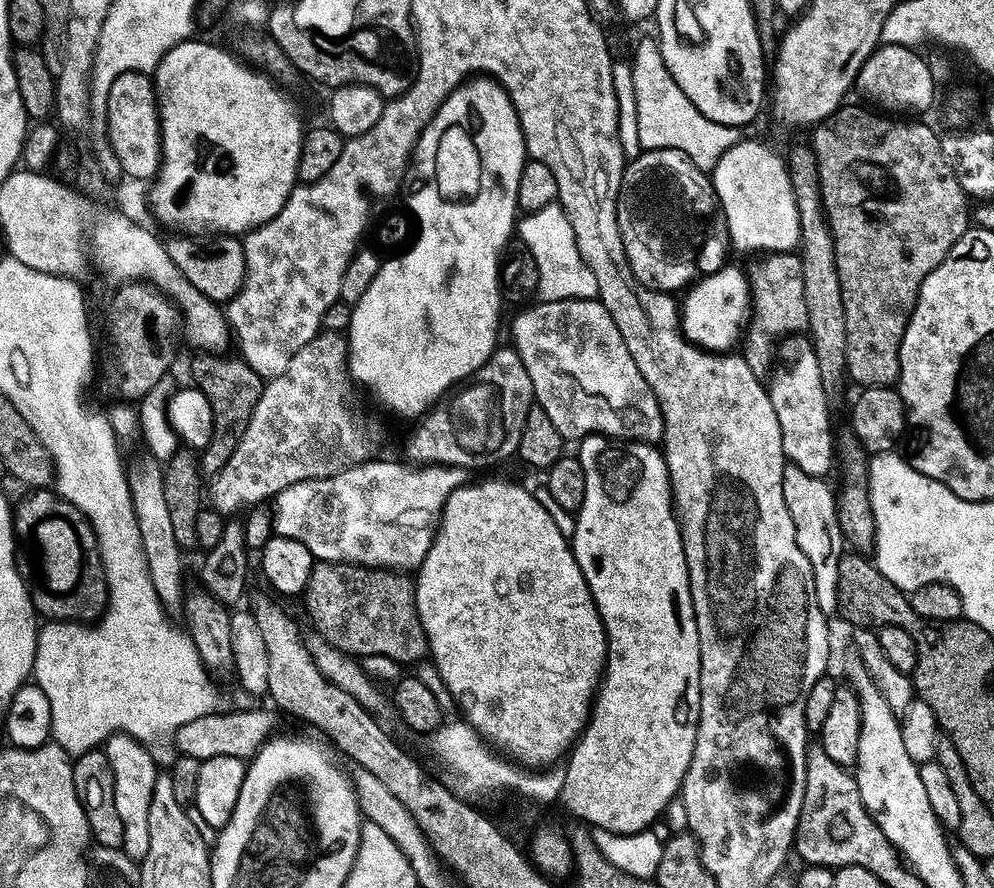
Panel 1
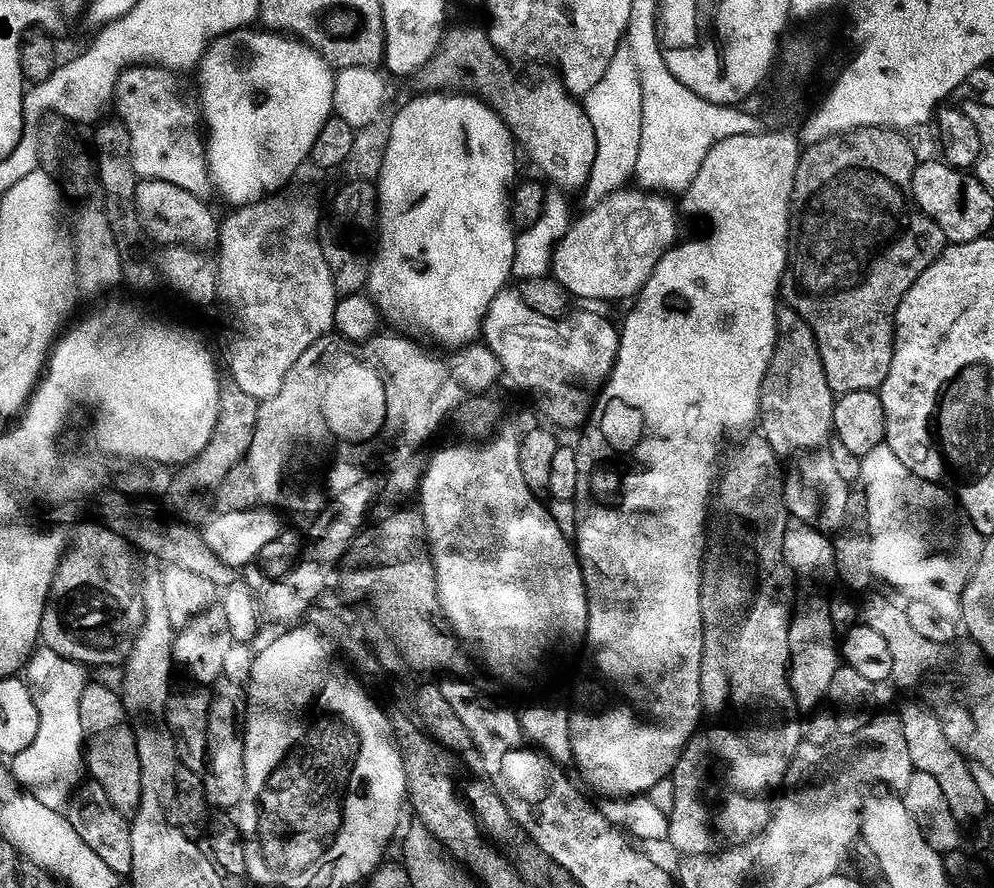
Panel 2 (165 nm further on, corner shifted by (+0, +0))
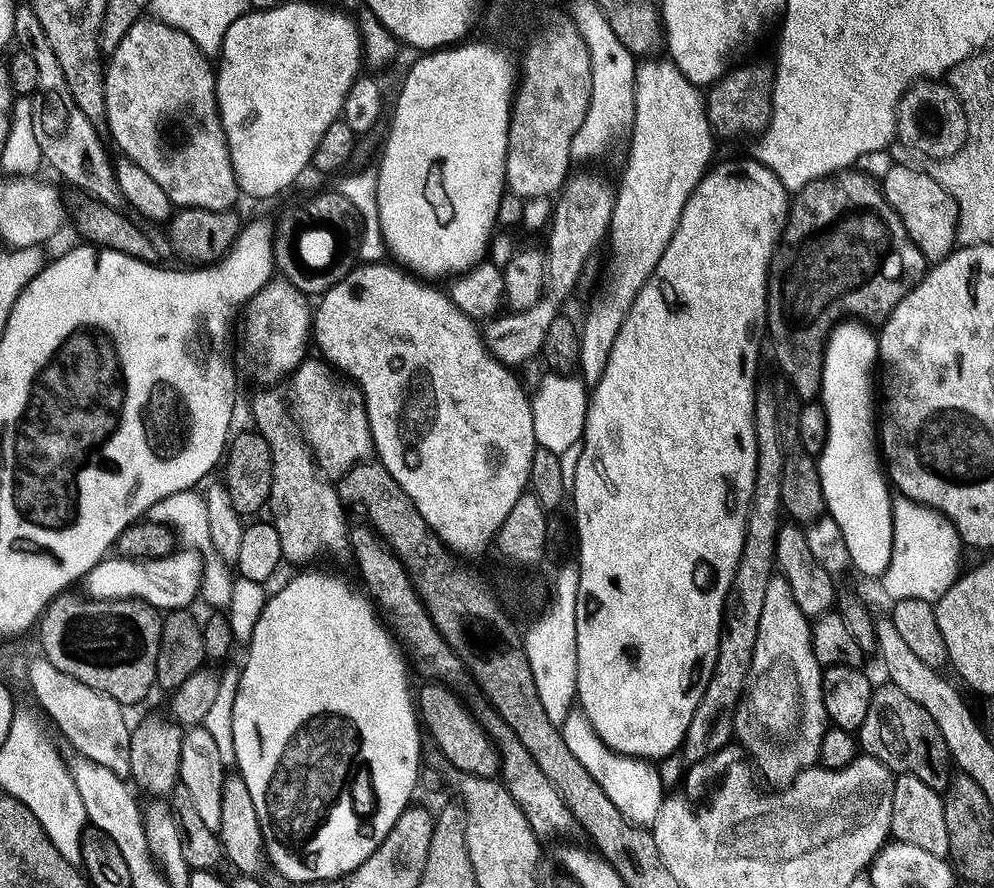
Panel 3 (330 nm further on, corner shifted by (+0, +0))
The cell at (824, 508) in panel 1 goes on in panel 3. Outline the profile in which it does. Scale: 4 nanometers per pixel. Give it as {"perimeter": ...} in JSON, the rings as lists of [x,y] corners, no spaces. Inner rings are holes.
{"perimeter":[[[774,574],[766,582],[762,618],[758,618],[758,638],[754,658],[744,683],[744,693],[734,714],[734,736],[739,747],[756,759],[754,768],[772,786],[787,786],[792,779],[819,761],[822,734],[830,726],[823,702],[822,666],[814,658],[812,625],[798,610],[788,580]]]}

